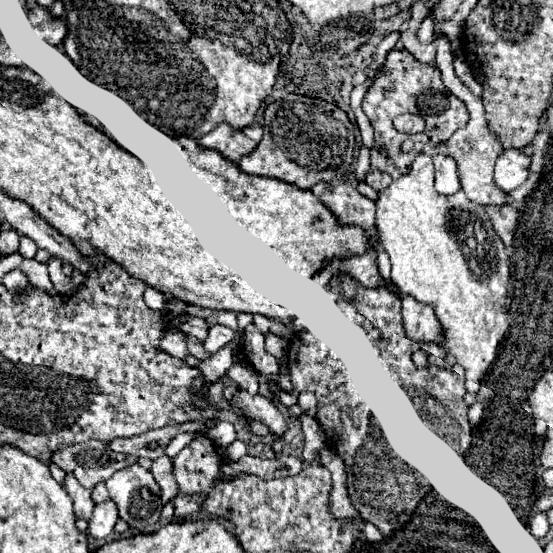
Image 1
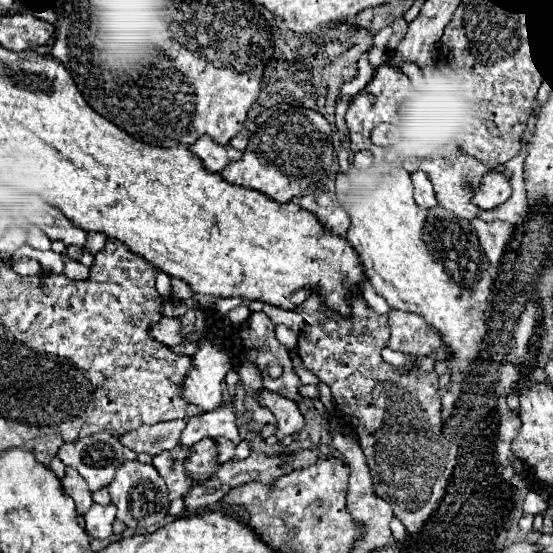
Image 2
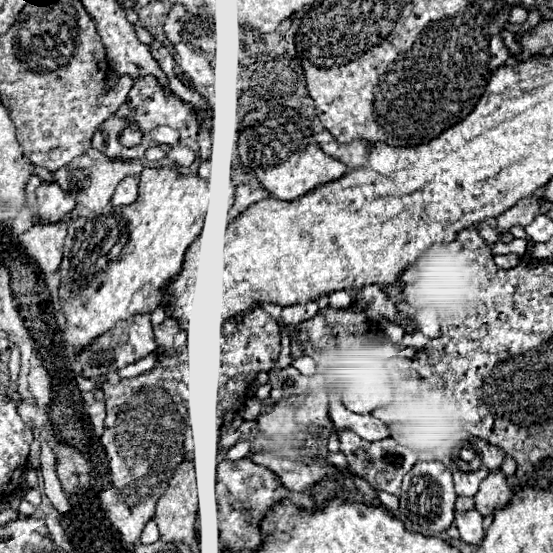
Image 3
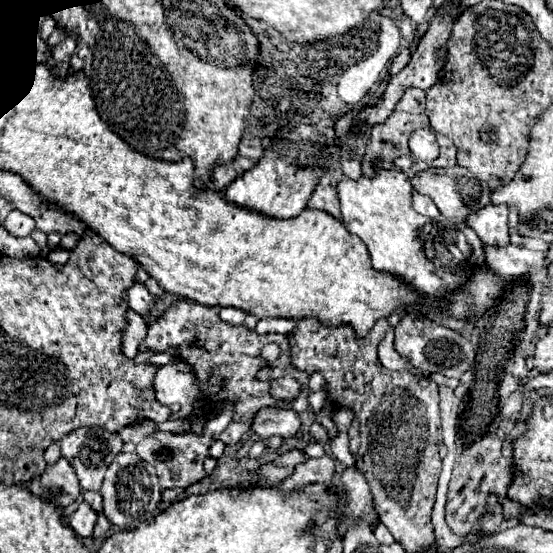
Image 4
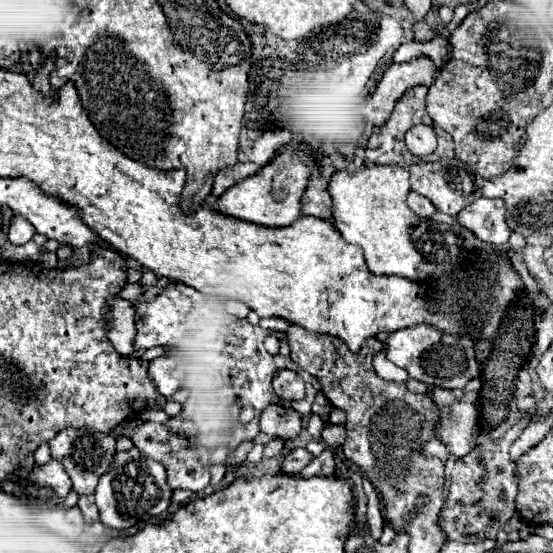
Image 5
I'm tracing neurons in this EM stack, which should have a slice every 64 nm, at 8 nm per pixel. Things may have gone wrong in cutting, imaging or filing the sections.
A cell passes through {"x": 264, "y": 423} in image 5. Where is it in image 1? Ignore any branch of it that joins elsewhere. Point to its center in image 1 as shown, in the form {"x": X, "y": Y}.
{"x": 257, "y": 408}

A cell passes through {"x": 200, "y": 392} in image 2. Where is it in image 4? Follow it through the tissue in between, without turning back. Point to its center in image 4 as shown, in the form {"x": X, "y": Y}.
{"x": 173, "y": 384}

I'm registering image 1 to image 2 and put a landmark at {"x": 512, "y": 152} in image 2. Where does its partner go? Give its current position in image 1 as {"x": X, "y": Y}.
{"x": 532, "y": 136}

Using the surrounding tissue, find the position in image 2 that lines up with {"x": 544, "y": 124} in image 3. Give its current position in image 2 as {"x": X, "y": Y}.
{"x": 13, "y": 121}

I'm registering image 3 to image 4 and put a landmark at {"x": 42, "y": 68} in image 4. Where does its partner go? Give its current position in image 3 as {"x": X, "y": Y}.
{"x": 544, "y": 65}

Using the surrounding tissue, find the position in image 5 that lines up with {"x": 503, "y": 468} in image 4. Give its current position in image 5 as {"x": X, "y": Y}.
{"x": 509, "y": 477}

